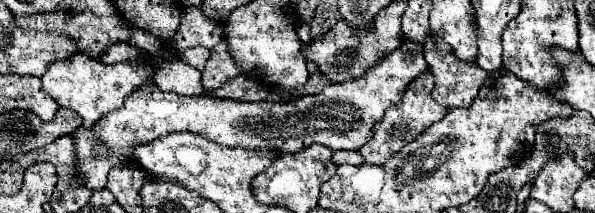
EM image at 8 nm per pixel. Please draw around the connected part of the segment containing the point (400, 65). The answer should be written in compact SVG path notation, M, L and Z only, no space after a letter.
M405 40L399 48L395 48L391 54L387 54L375 68L365 72L365 76L359 76L357 80L347 80L343 84L329 84L319 94L301 96L301 98L295 98L289 102L267 102L267 100L263 100L263 102L239 102L239 100L209 98L205 94L181 96L175 92L163 92L157 86L143 86L125 100L121 110L115 110L115 112L109 112L107 116L103 116L97 122L95 130L87 130L81 126L77 132L73 132L73 140L75 140L75 148L77 148L77 162L79 162L79 168L85 176L87 186L91 190L103 190L107 184L109 170L117 164L125 164L127 158L133 158L133 146L151 142L157 136L165 136L171 132L183 132L183 130L199 134L199 136L213 140L221 146L233 146L233 148L257 148L257 150L273 148L273 150L281 150L281 152L299 152L311 144L321 144L321 146L331 148L333 152L357 150L371 138L371 130L383 118L383 112L391 104L399 102L399 98L405 92L405 86L415 76L425 72L427 62L425 62L421 52L423 50L419 44Z

